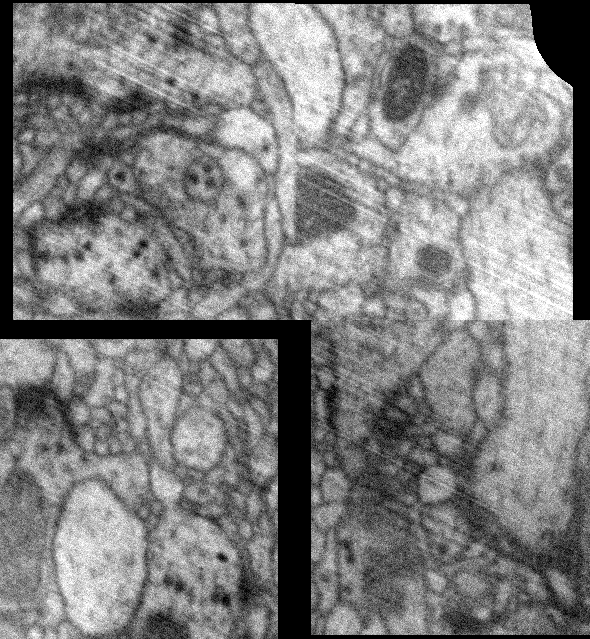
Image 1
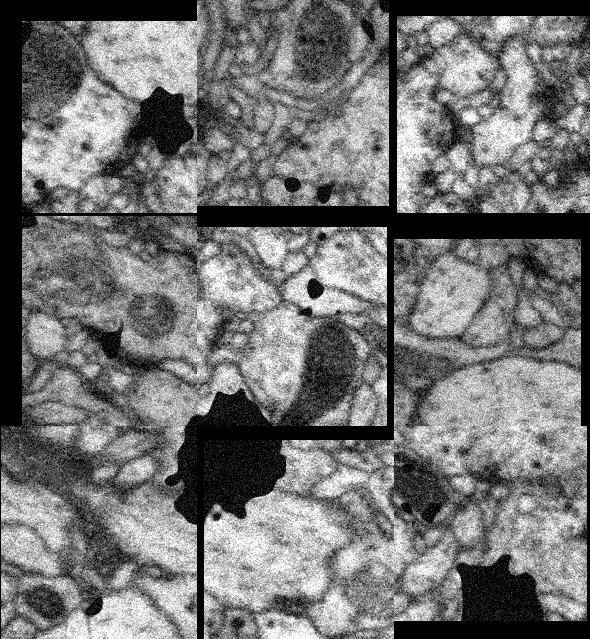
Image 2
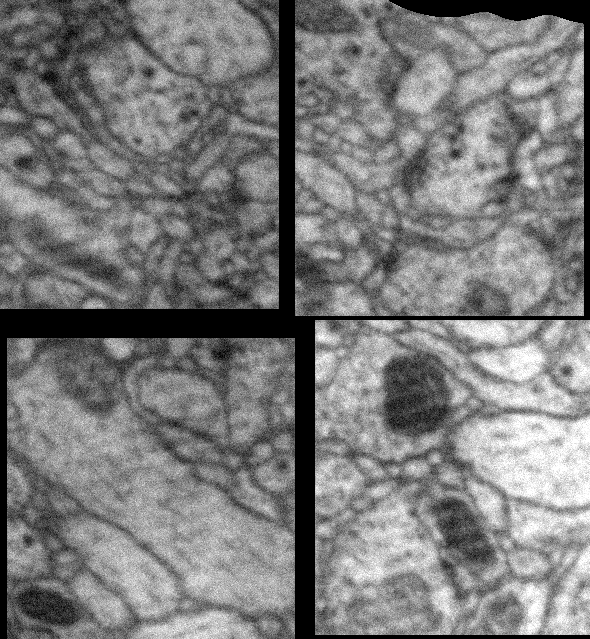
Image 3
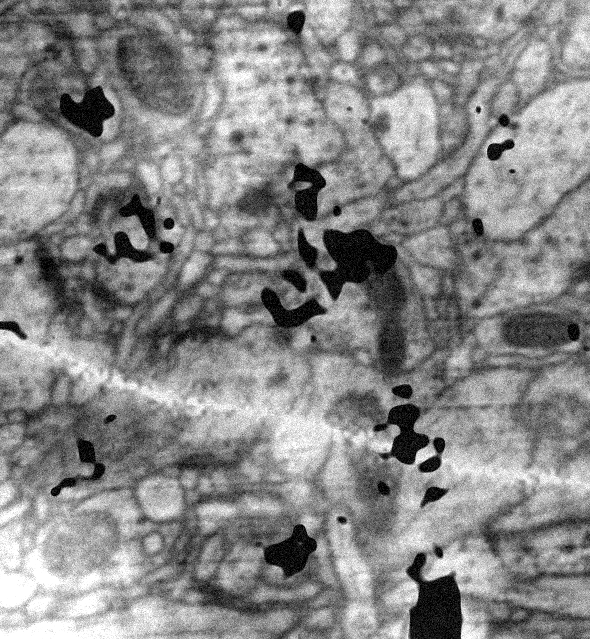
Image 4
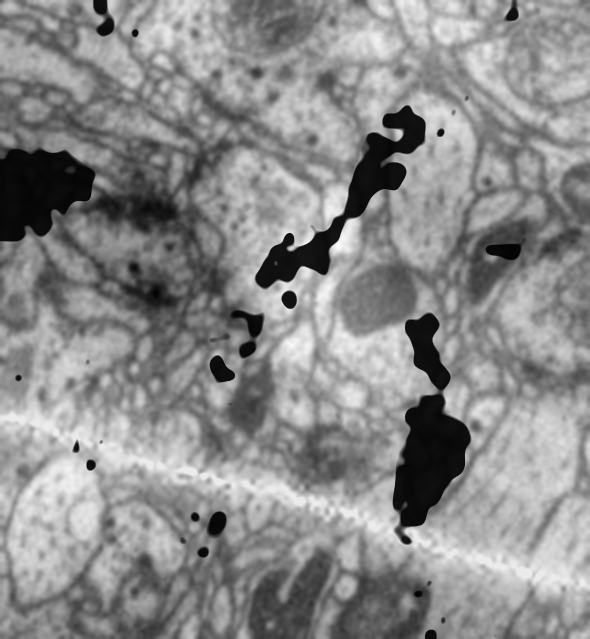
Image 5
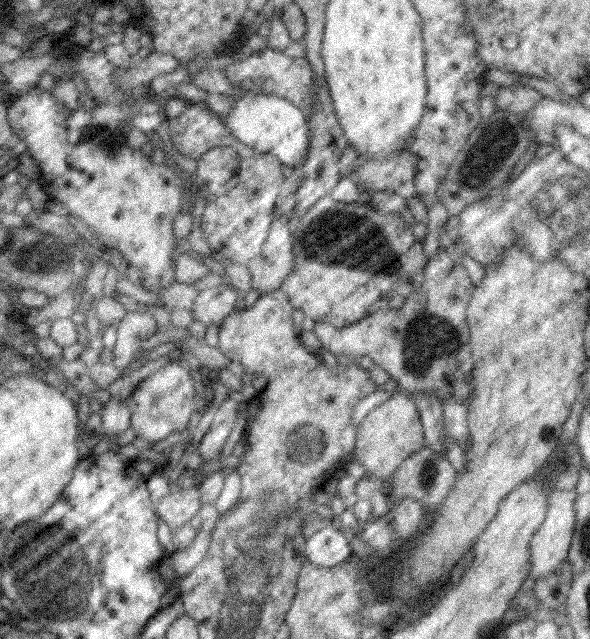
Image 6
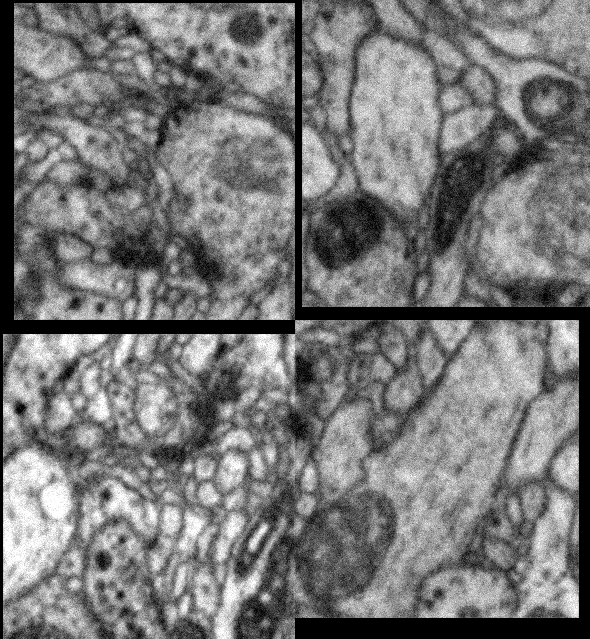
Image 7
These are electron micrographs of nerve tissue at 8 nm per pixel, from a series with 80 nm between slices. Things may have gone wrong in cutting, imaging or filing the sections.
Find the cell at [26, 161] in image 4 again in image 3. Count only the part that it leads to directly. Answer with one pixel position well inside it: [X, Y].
[198, 31]

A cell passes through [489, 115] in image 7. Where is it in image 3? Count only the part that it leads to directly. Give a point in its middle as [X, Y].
[490, 504]

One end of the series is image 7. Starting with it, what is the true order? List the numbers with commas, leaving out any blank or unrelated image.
7, 5, 3, 1, 6, 2, 4

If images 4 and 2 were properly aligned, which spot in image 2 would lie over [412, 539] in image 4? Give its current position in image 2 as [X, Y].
[168, 542]

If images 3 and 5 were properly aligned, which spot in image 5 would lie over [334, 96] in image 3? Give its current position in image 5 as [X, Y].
[86, 383]

